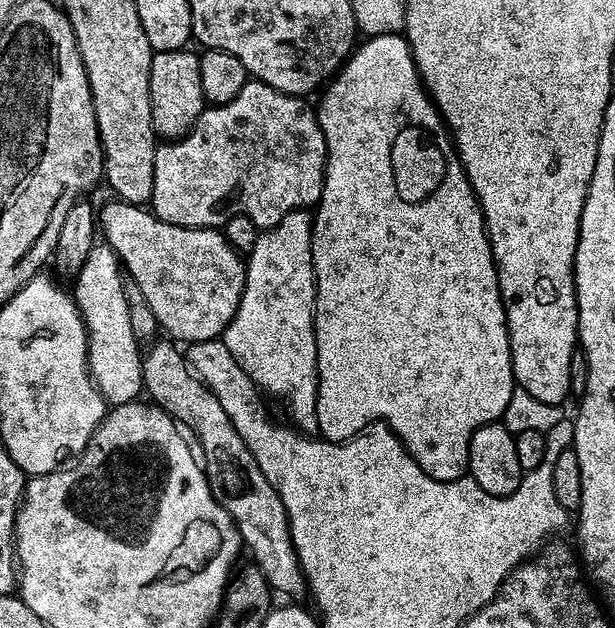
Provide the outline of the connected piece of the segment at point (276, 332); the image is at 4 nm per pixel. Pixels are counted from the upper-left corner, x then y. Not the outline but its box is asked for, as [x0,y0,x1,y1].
[222,209,320,435]

